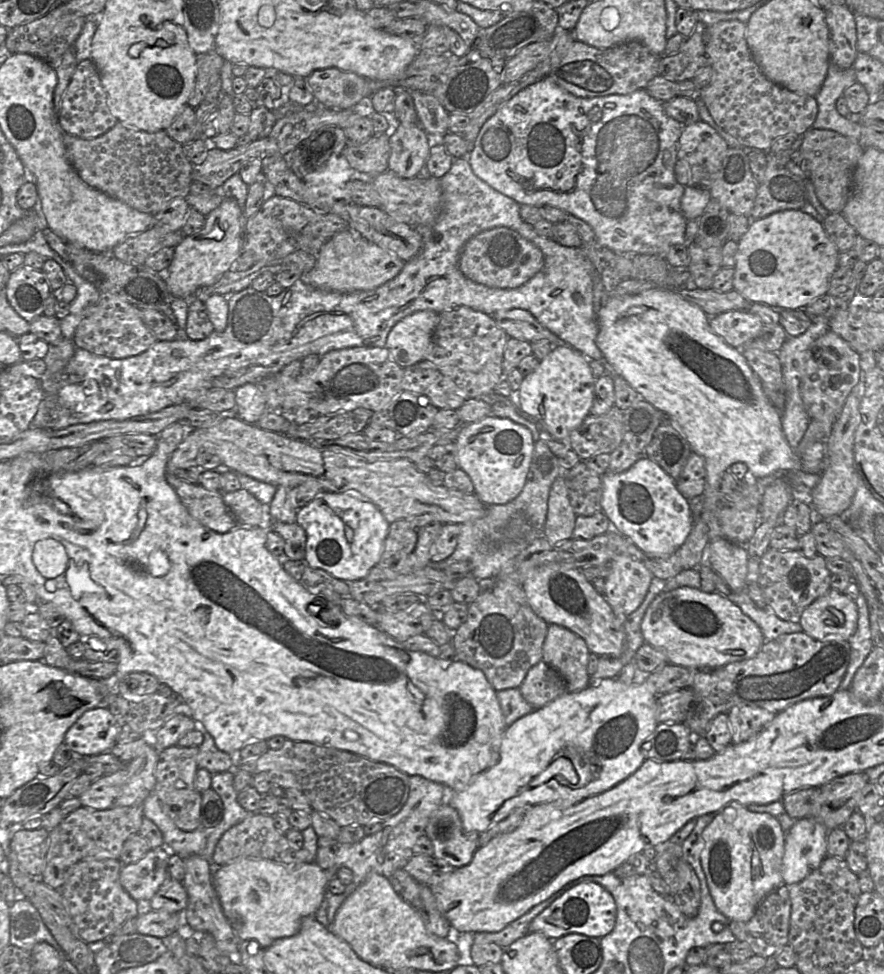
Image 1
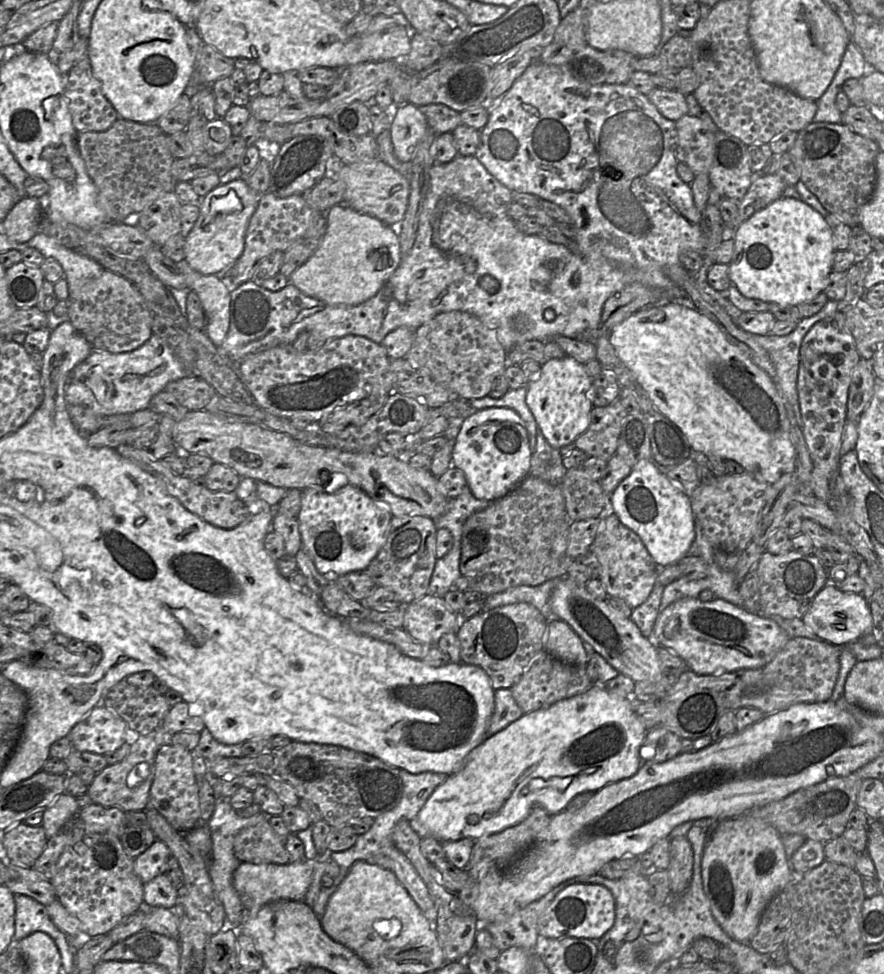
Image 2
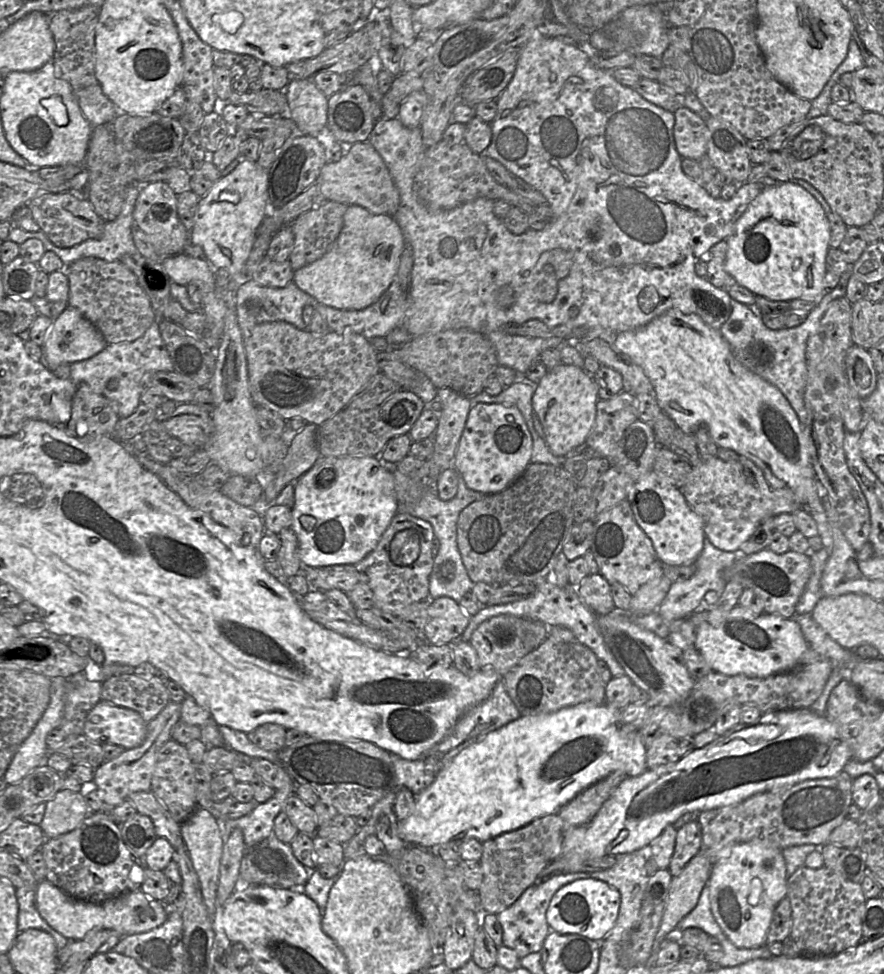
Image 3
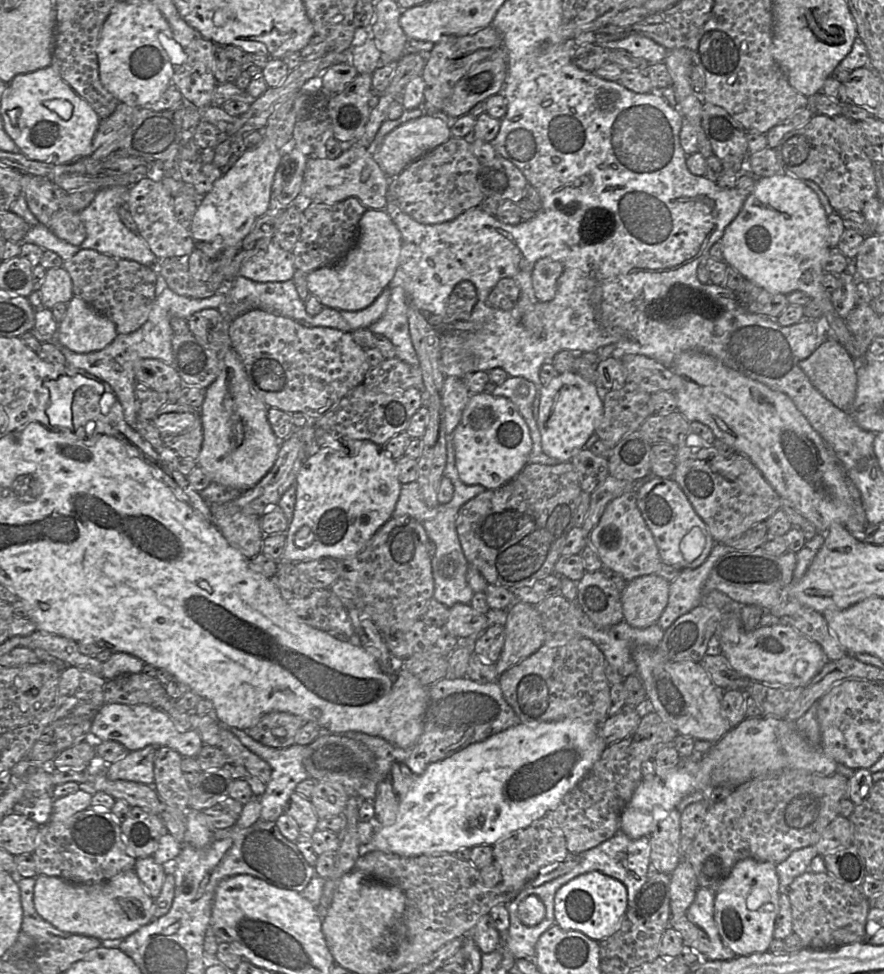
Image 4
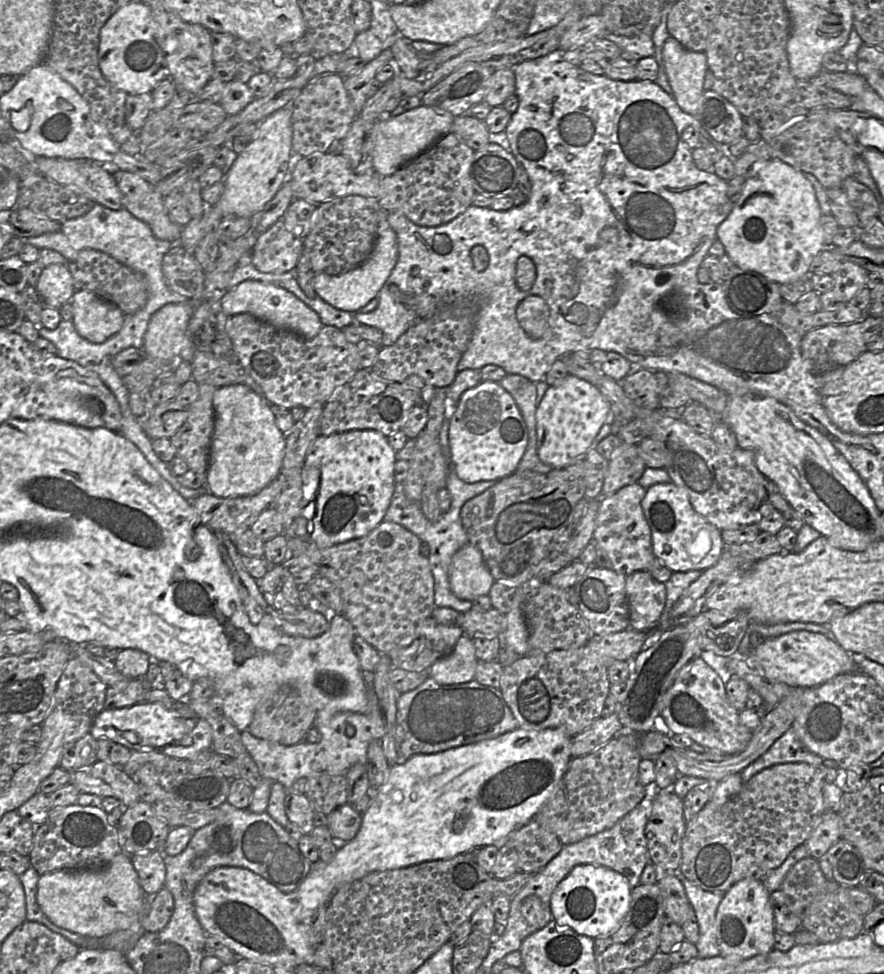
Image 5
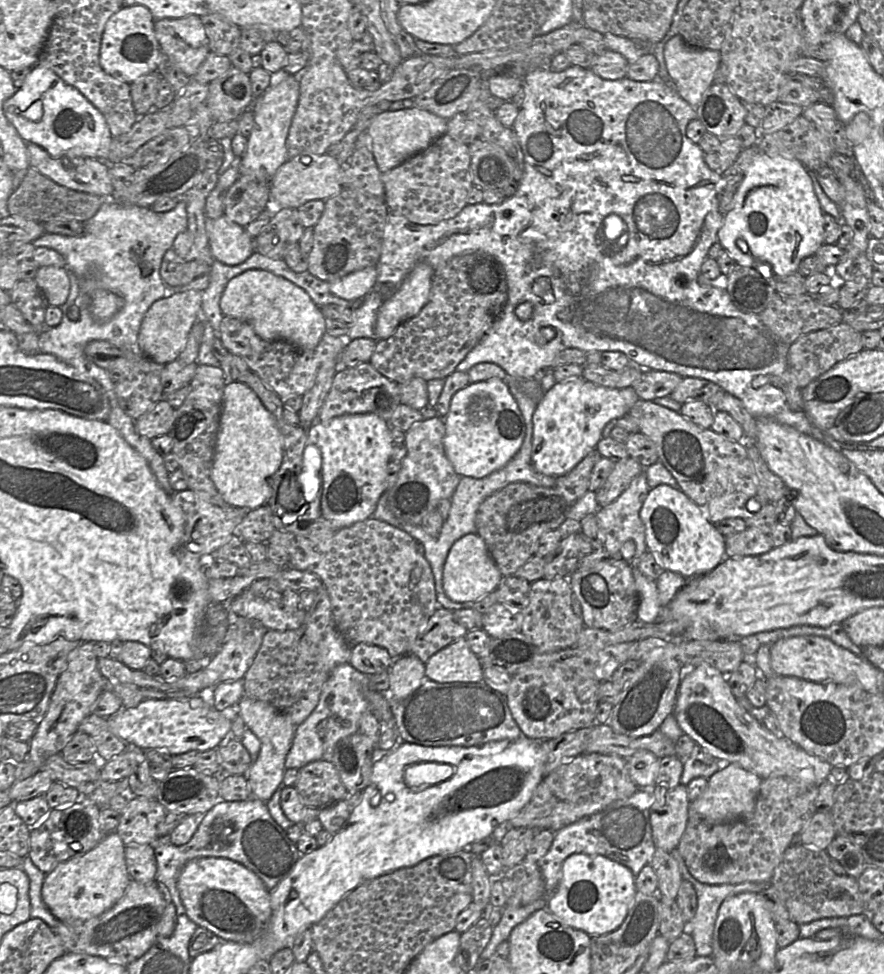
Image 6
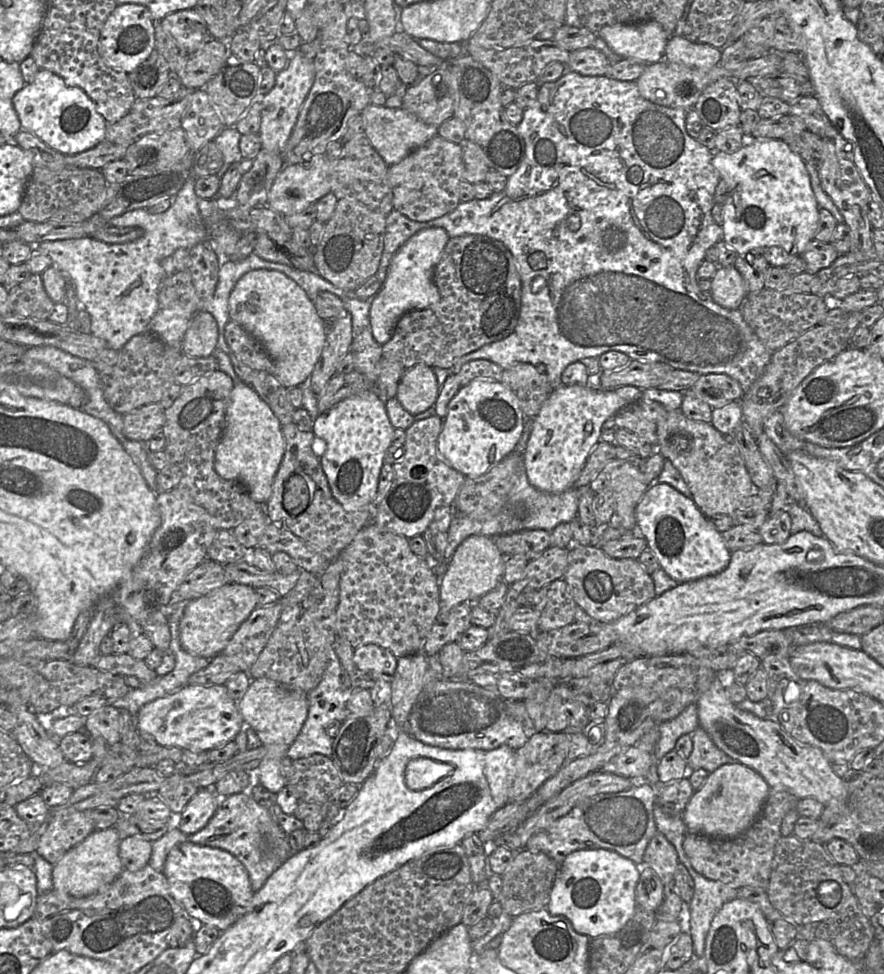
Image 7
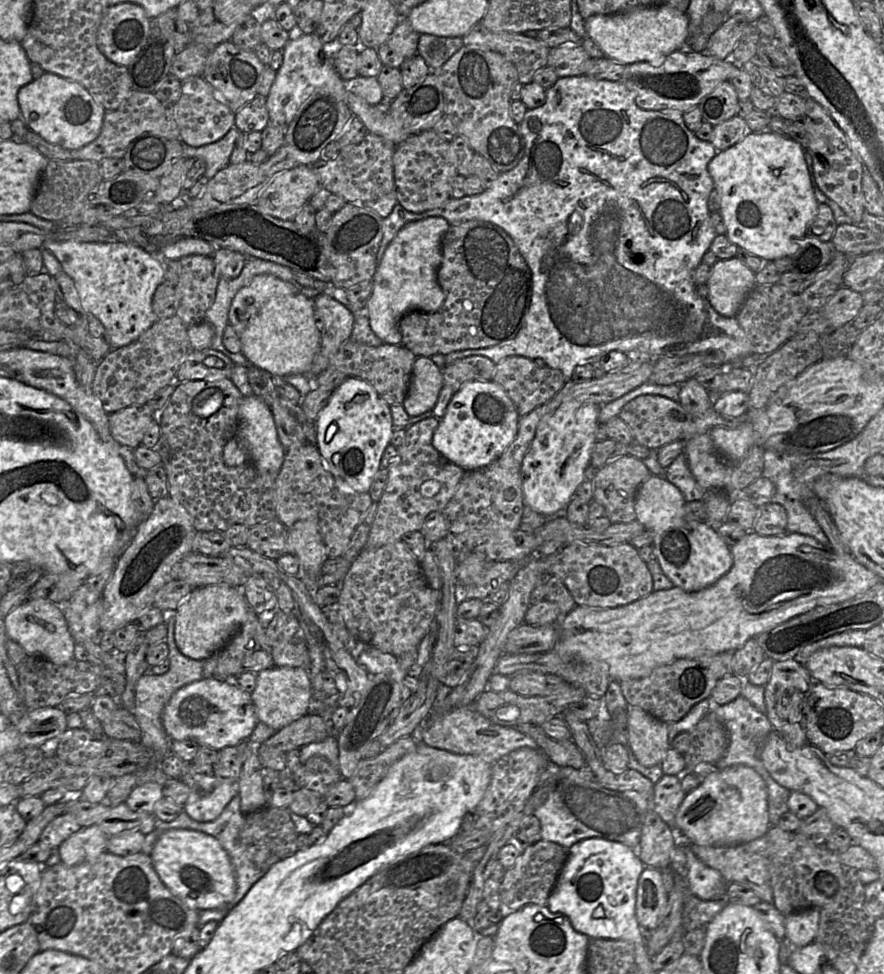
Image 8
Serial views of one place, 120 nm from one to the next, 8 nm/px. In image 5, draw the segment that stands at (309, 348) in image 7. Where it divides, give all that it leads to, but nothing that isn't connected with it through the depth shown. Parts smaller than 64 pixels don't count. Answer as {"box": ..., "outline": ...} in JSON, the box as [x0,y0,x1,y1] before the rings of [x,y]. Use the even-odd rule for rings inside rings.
{"box":[221,280,323,339],"outline":[[[245,280],[225,292],[221,299],[222,311],[229,317],[236,314],[251,314],[271,325],[295,332],[311,339],[323,327],[319,315],[288,290],[258,280]]]}

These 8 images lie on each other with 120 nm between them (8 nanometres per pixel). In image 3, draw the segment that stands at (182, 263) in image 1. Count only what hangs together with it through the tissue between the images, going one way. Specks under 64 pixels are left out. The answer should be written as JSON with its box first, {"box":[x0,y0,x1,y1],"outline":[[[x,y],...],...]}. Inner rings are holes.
{"box":[189,160,268,277],"outline":[[[244,160],[237,167],[224,177],[220,177],[203,197],[200,197],[194,225],[189,232],[189,240],[200,246],[204,251],[204,257],[214,268],[225,267],[234,277],[245,264],[253,243],[257,230],[266,215],[267,209],[267,186],[268,172],[256,162]]]}

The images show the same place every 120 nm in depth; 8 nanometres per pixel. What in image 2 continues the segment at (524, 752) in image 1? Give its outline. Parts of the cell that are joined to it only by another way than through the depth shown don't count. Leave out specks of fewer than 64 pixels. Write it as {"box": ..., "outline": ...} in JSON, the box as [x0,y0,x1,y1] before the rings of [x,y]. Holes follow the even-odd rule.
{"box":[415,683,647,841],"outline":[[[595,683],[580,695],[525,713],[501,731],[487,737],[470,752],[460,770],[436,787],[418,813],[415,825],[422,835],[430,835],[441,841],[462,838],[478,840],[519,823],[535,806],[556,815],[577,796],[595,793],[611,783],[635,775],[642,766],[640,747],[646,733],[647,729],[635,712],[633,698],[618,696]]]}

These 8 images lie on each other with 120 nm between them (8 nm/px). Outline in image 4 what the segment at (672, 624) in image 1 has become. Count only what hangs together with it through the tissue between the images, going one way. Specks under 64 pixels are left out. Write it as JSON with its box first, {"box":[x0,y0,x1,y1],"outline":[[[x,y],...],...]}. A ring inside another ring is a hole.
{"box":[720,624,828,687],"outline":[[[786,624],[760,626],[752,631],[743,629],[739,641],[732,647],[723,647],[720,654],[725,656],[730,666],[740,675],[763,684],[783,687],[805,687],[828,662],[818,643]]]}

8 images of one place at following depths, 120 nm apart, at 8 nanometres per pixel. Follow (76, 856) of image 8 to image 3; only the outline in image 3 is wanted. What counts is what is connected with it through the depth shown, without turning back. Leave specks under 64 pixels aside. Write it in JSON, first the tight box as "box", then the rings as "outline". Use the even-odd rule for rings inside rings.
{"box":[36,879,167,941],"outline":[[[46,879],[39,881],[36,887],[36,907],[41,917],[69,941],[82,940],[88,934],[103,929],[115,930],[121,937],[148,932],[161,926],[167,919],[163,904],[147,897],[141,889],[101,903],[92,903],[72,898]]]}

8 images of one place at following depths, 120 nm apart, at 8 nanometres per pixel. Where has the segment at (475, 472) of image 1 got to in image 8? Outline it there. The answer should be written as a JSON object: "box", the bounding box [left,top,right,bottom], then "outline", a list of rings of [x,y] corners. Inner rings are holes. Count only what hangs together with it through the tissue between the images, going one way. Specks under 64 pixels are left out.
{"box":[432,381,520,472],"outline":[[[469,381],[454,393],[432,437],[432,445],[465,472],[495,461],[517,435],[520,415],[505,390],[496,382]]]}

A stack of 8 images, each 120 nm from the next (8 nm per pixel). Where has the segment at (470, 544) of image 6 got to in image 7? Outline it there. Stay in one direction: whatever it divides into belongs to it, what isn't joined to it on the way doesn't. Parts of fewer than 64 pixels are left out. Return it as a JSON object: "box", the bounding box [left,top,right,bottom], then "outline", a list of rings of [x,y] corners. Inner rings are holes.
{"box":[439,535,505,612],"outline":[[[472,535],[456,549],[439,580],[440,612],[448,612],[461,603],[473,603],[493,590],[500,582],[505,569],[505,557],[491,537]]]}

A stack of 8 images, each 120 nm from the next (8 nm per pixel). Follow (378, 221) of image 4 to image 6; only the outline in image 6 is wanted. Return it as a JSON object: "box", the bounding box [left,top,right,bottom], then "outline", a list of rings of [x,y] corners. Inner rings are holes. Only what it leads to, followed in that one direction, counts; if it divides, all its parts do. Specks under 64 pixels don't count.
{"box":[329,266,376,300],"outline":[[[370,266],[329,282],[329,288],[331,293],[337,297],[355,300],[367,295],[376,282],[376,266]]]}

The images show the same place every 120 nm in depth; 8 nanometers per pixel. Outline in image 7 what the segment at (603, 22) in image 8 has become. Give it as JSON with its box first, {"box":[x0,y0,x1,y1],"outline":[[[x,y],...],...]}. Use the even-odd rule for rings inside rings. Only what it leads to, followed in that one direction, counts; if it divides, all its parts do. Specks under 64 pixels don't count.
{"box":[596,21,669,64],"outline":[[[656,21],[604,26],[596,33],[623,59],[655,64],[664,58],[669,36]]]}

